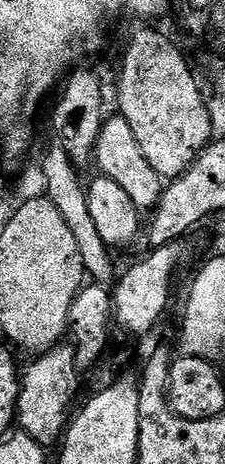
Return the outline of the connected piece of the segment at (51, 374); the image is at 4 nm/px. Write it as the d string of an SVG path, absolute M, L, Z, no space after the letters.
M60 344L54 350L32 357L27 370L25 366L21 374L17 426L45 448L51 448L54 442L56 445L62 439L73 417L75 397L79 394L79 366L75 358L76 351L70 345Z

